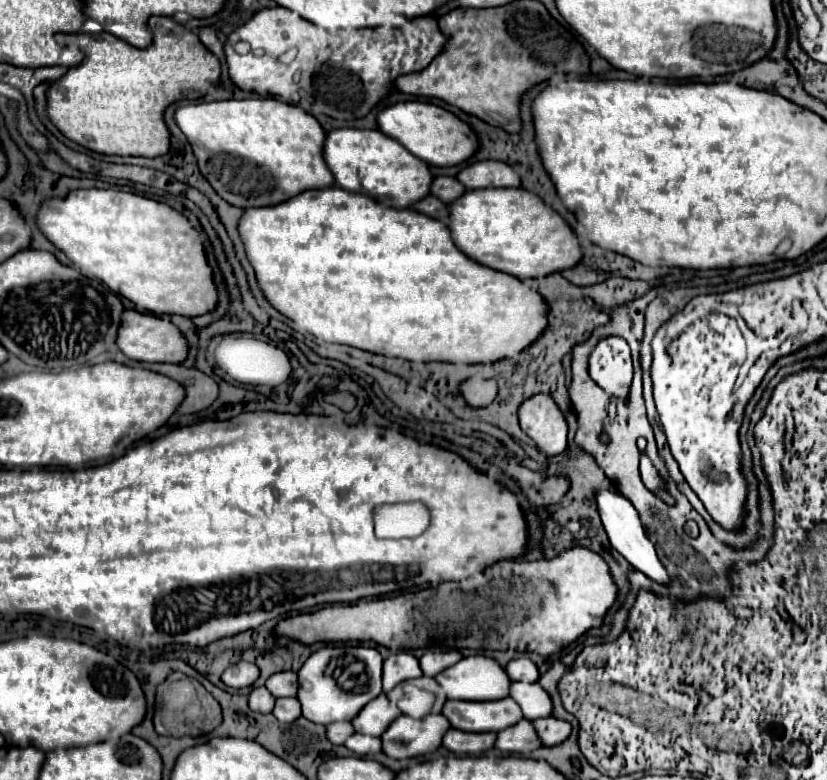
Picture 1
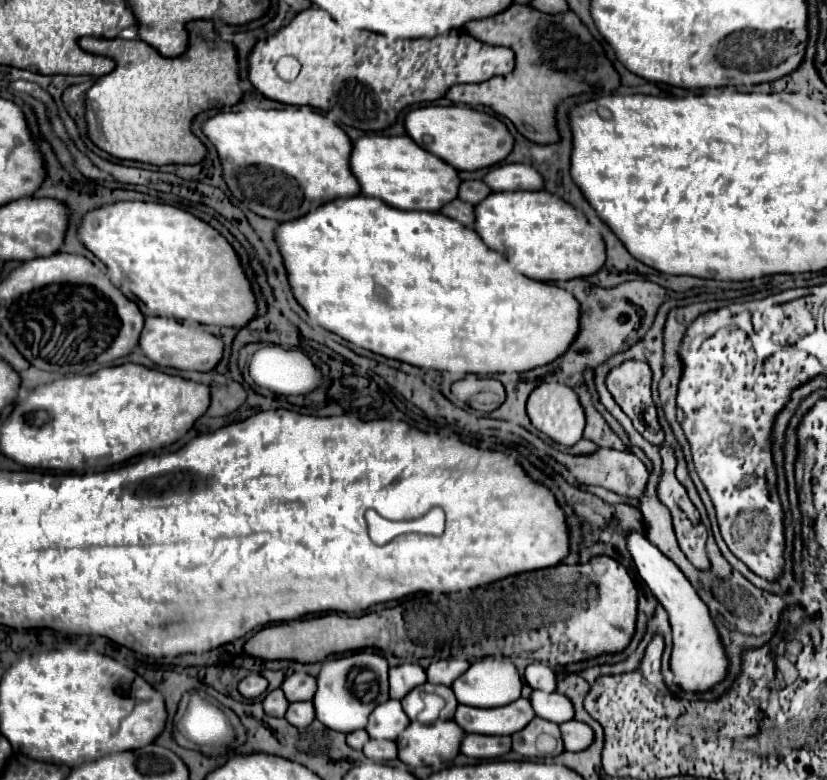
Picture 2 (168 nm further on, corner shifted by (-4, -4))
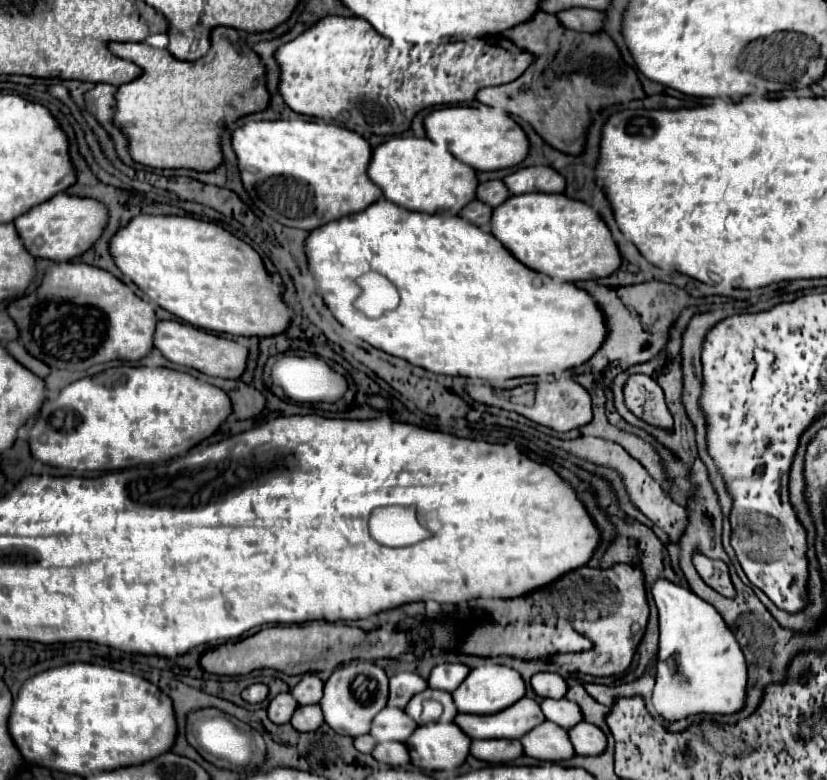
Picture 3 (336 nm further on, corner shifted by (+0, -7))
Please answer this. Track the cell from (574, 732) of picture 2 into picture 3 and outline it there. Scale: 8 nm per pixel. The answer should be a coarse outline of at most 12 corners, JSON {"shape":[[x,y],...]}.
{"shape":[[580,721],[568,729],[576,755],[600,755],[606,747],[596,725]]}

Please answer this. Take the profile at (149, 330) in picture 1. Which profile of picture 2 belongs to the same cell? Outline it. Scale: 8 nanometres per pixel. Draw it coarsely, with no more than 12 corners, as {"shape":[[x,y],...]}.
{"shape":[[146,318],[140,348],[152,362],[212,372],[220,338],[174,318]]}

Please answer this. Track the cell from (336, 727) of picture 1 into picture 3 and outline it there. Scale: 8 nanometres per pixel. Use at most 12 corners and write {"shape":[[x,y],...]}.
{"shape":[[372,735],[354,739],[354,747],[362,753],[370,753],[376,745]]}

